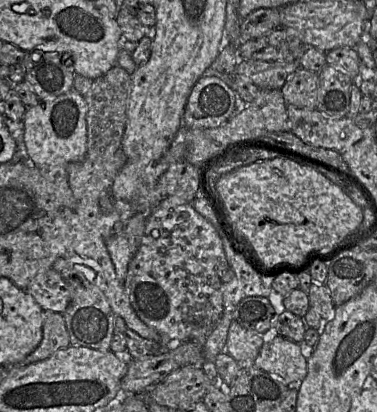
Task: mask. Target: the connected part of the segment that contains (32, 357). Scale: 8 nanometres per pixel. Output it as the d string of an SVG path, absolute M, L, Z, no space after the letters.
M43 311L42 334L41 343L19 365L28 365L45 360L58 350L67 348L71 344L63 314Z

